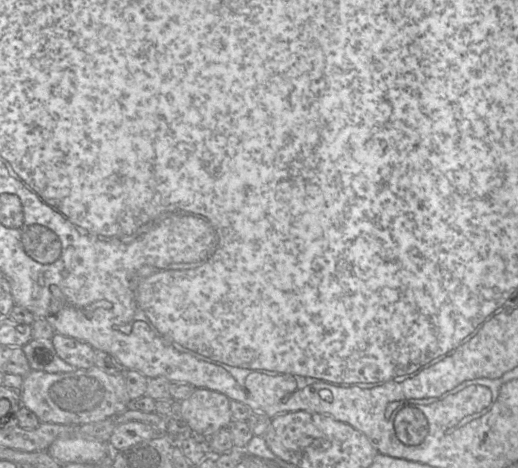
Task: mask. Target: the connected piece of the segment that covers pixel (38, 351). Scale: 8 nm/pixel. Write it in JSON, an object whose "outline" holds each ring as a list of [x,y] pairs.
{"outline":[[[51,339],[31,340],[21,348],[33,371],[67,373],[77,370],[77,368],[58,357]]]}

